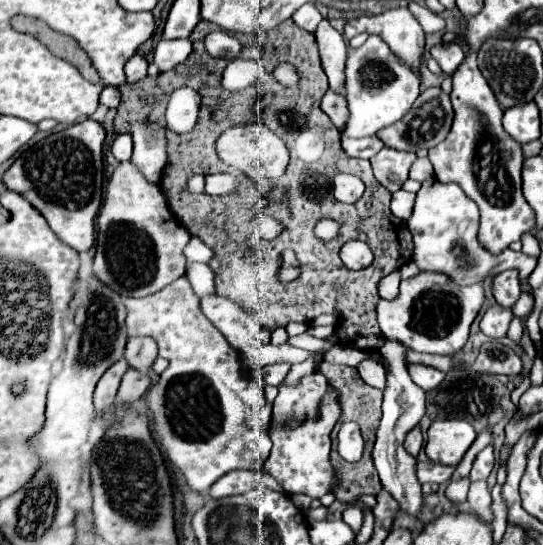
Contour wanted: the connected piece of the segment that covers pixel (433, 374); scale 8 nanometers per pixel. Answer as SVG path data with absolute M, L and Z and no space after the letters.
M409 364L409 376L423 390L437 388L437 384L441 384L441 380L445 378L445 374L441 370L425 366L425 364Z

